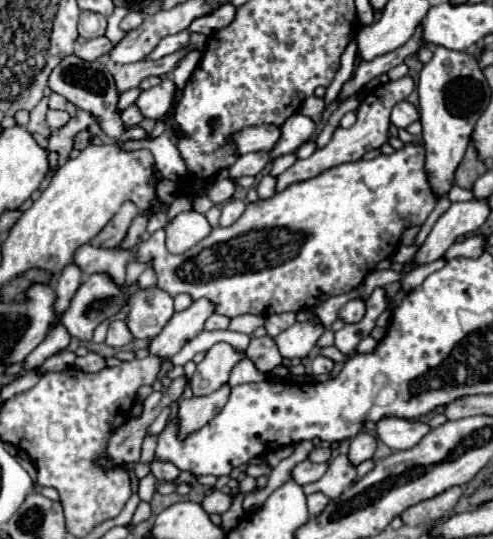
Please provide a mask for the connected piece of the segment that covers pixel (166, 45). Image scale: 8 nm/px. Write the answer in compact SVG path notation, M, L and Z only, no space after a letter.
M188 31L176 33L176 35L168 35L168 37L164 37L164 39L156 45L156 49L154 49L150 55L146 55L144 59L146 59L146 61L162 59L162 57L166 57L166 55L170 55L170 53L180 51L182 47L186 47L186 43L188 43Z

